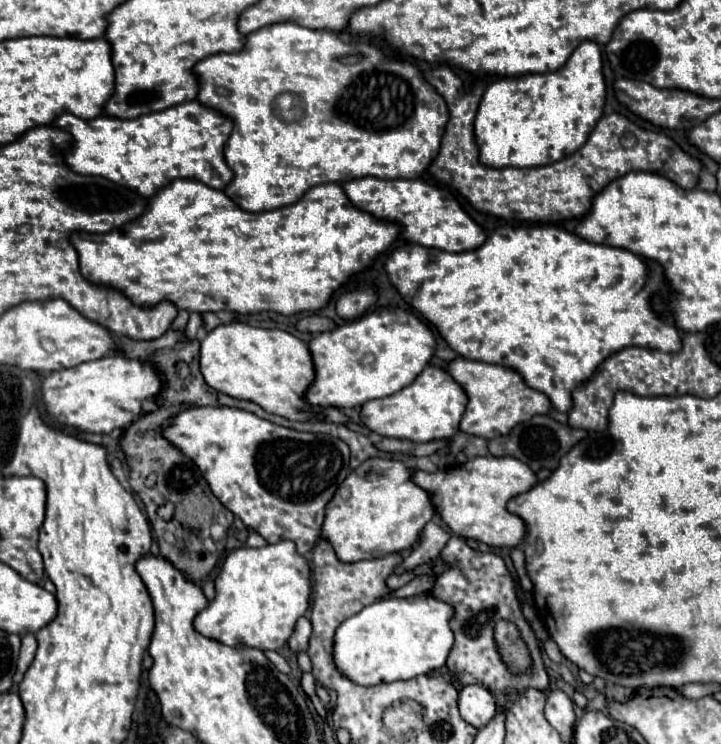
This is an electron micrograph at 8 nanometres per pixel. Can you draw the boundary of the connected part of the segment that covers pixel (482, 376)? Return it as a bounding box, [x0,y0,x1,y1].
[447,358,551,440]

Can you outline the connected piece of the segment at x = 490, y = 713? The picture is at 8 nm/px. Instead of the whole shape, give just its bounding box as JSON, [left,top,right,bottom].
[459,684,495,728]

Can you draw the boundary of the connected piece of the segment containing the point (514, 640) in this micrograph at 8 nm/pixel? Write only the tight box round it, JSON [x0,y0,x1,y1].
[495,620,531,672]

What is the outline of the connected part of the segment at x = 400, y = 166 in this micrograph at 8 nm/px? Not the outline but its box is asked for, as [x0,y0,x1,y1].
[195,22,449,212]

